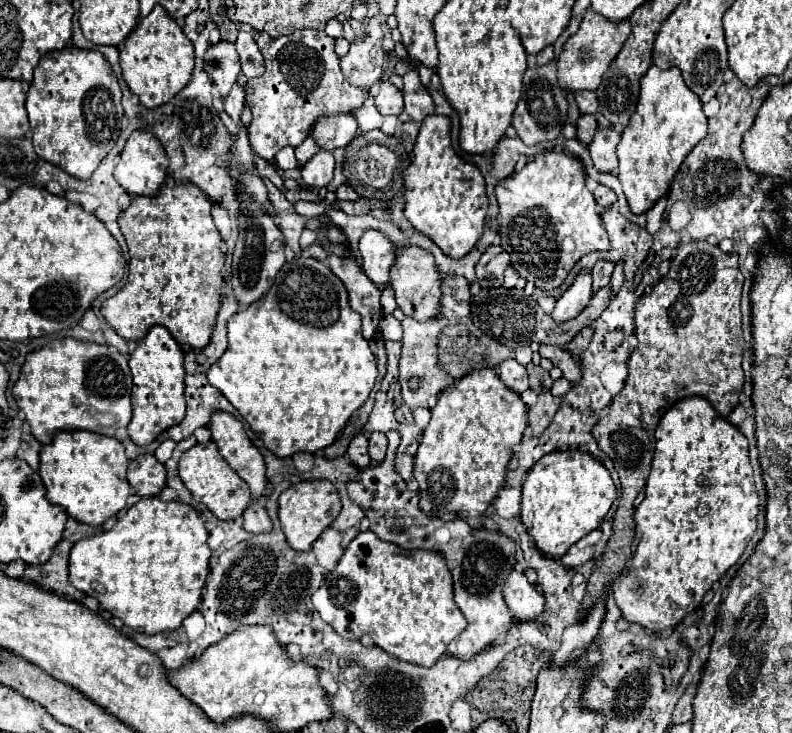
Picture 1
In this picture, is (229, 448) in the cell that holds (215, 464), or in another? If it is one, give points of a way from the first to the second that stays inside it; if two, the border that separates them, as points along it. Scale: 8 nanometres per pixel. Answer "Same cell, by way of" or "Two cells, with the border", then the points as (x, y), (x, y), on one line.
Two cells, with the border (212, 441), (218, 446), (218, 450), (224, 457), (224, 460), (230, 464), (238, 473), (238, 476), (249, 486), (251, 499)

